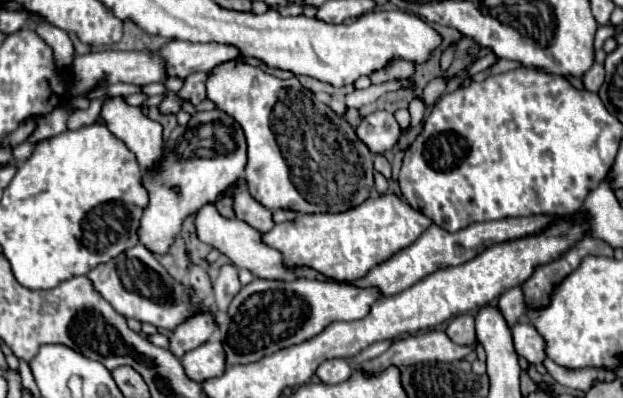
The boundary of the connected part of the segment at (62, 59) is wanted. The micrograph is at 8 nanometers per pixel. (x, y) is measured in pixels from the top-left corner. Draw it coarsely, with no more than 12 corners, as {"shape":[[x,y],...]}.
{"shape":[[39,20],[35,32],[53,48],[59,68],[71,66],[75,50],[67,32]]}

